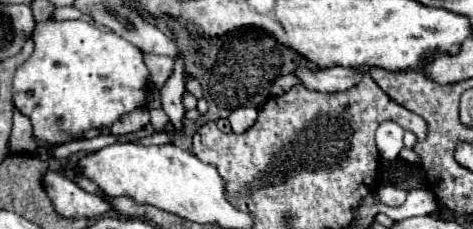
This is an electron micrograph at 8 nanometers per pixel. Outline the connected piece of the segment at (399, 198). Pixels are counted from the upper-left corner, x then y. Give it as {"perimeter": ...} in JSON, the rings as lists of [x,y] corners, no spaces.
{"perimeter":[[[385,184],[385,186],[379,188],[377,196],[387,206],[401,206],[405,202],[405,198],[407,198],[407,192],[403,188],[393,186],[393,184]]]}

